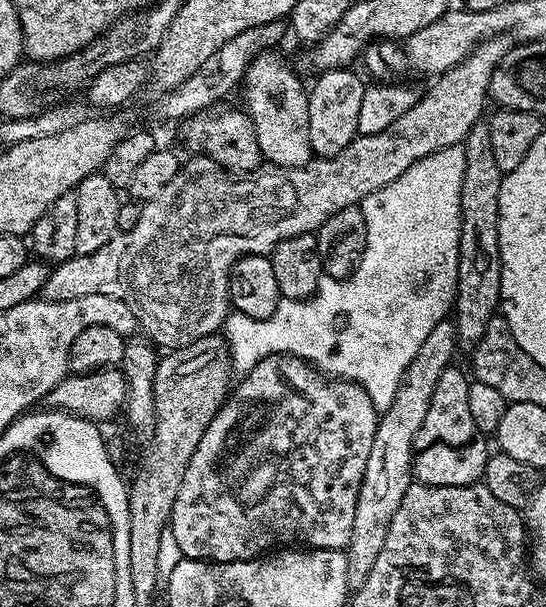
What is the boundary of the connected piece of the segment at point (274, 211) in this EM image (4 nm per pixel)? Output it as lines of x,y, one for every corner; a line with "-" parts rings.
502,36
492,37
490,41
476,47
470,55
461,63
457,63
457,67
453,67
449,71
438,74
434,78
435,81
427,89
427,94
420,96
416,100
413,107
409,107
409,111
405,111
405,115
401,115
401,119
397,119
397,123
393,123
390,127
385,127
385,131
379,131
377,135
359,135
354,141
349,143
349,147
345,147
345,151
341,151
341,155
336,157
321,157
313,159
306,167
277,167
270,163
260,164
258,169
250,169
248,173
233,173
230,169
221,167
213,159
202,155
192,156
191,161
184,160
180,164
177,175
173,175
173,179
169,183
169,187
164,187
161,195
157,195
157,199
149,199
142,202
143,210
141,211
141,219
137,219
134,227
129,227
129,231
124,233
116,233
115,238
109,243
105,243
105,247
101,247
101,251
93,251
92,253
81,253
69,258
67,261
60,261
54,266
52,273
45,283
41,294
42,300
45,301
64,301
65,299
81,299
81,295
109,295
109,299
121,299
121,303
125,303
125,307
129,307
129,311
133,311
138,328
156,346
162,347
164,350
184,349
189,343
197,343
197,339
209,337
218,334
223,328
223,322
227,320
229,312
229,279
231,278
231,268
234,267
241,258
249,255
270,254
275,244
284,241
290,237
296,237
302,233
315,233
321,228
331,215
337,214
342,208
358,206
369,195
373,195
375,191
381,191
381,187
385,187
389,183
393,183
393,179
403,177
405,171
409,171
409,167
413,167
413,163
417,163
421,159
425,159
425,155
433,155
437,151
441,151
450,145
457,145
466,142
469,131
475,125
480,124
483,113
483,104
488,104
489,92
491,89
491,76
493,71
499,65
499,60
506,55
509,48
508,42
505,43

